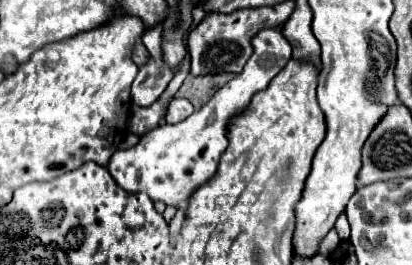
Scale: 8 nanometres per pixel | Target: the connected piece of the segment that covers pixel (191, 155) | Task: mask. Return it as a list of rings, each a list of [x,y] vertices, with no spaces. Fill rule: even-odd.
[[[281,26],[261,30],[255,38],[251,38],[251,46],[253,54],[243,72],[219,88],[219,92],[215,92],[215,96],[203,108],[179,124],[159,124],[141,136],[137,146],[129,150],[117,150],[115,156],[111,156],[107,170],[123,190],[145,192],[153,202],[163,202],[165,206],[187,206],[191,194],[203,186],[211,174],[217,172],[219,158],[229,144],[227,132],[231,120],[247,110],[253,94],[265,90],[291,58],[291,46],[283,36]]]

